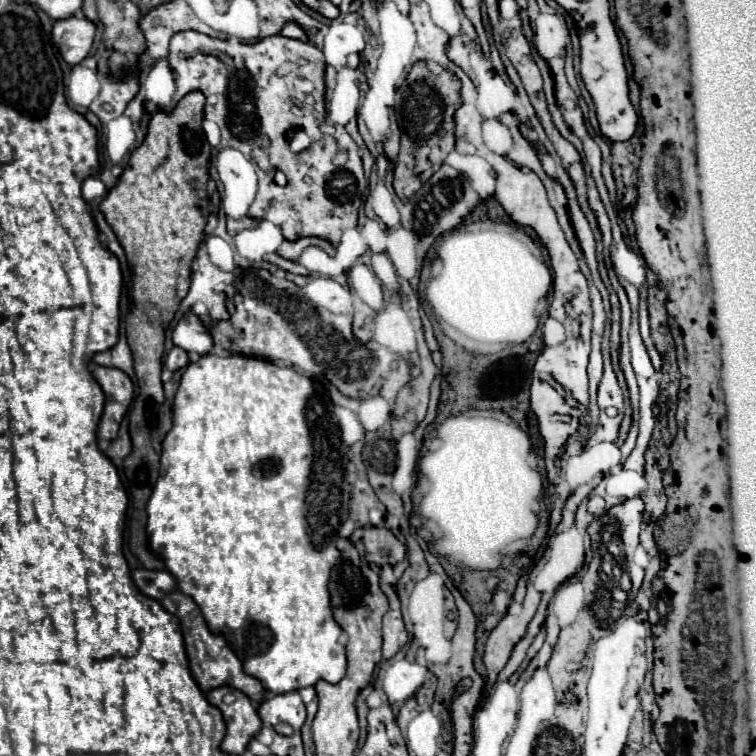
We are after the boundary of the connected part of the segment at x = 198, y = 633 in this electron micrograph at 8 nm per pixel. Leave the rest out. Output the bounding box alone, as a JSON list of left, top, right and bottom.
[162,590,266,704]

